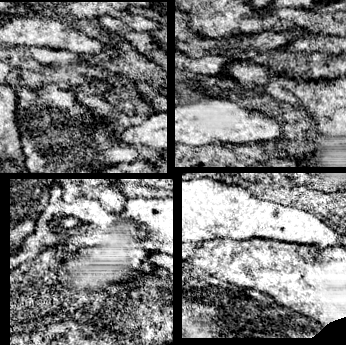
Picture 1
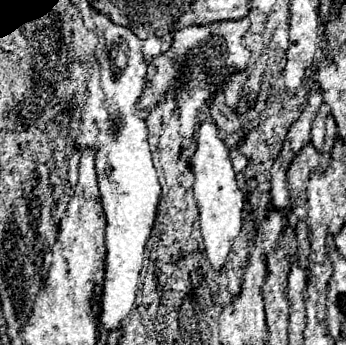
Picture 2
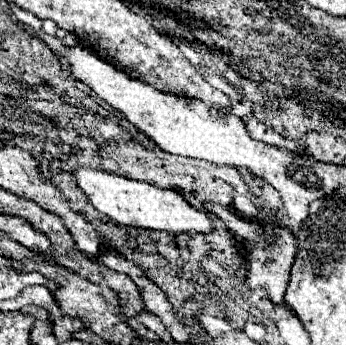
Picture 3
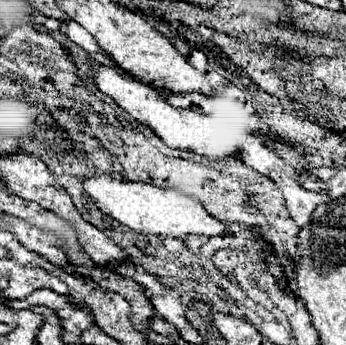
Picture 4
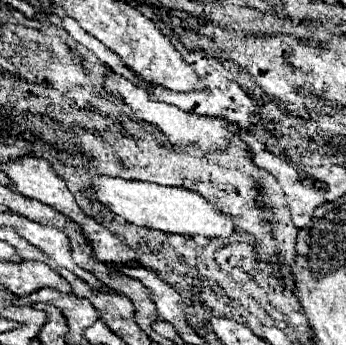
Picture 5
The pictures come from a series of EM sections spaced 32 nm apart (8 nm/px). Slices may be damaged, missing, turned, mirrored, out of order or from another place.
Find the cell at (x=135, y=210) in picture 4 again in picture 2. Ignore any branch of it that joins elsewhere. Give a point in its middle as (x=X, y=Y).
(x=221, y=201)

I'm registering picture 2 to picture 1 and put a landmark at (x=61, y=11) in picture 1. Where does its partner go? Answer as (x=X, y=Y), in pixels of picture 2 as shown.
(x=326, y=59)

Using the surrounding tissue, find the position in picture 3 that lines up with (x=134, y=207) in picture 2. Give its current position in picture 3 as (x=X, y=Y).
(x=159, y=122)

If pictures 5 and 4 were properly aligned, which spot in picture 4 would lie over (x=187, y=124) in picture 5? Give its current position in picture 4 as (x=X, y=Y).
(x=185, y=123)

